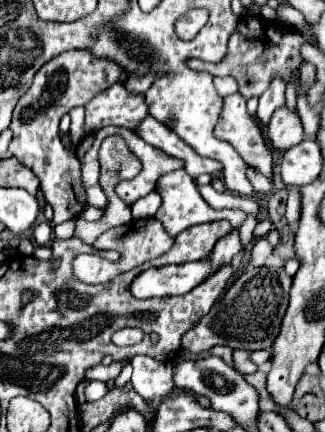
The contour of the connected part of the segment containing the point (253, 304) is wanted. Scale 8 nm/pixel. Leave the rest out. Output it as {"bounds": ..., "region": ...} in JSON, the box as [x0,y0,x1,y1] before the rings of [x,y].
{"bounds":[181,267,291,353],"region":[[[253,267],[245,271],[213,305],[213,309],[189,333],[185,333],[181,347],[191,353],[203,353],[215,345],[229,345],[231,349],[247,351],[271,349],[289,303],[289,289],[291,277],[283,267]]]}

